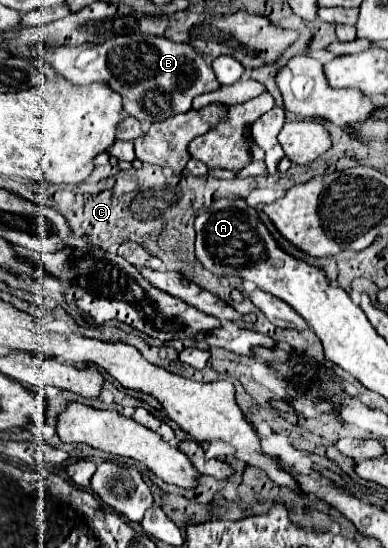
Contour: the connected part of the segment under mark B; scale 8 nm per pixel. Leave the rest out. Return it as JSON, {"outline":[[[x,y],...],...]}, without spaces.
{"outline":[[[121,35],[99,45],[81,45],[47,49],[41,55],[55,73],[73,85],[107,83],[123,97],[123,111],[139,121],[165,121],[171,115],[187,113],[191,101],[207,91],[219,89],[213,69],[203,61],[203,55],[185,43],[173,43],[153,35]]]}

